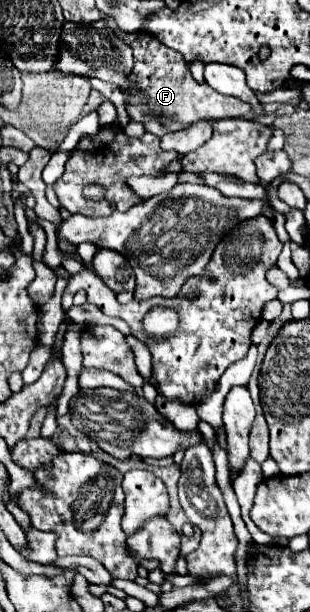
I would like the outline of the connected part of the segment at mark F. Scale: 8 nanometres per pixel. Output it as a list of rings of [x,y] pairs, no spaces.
[[[146,31],[140,33],[122,33],[122,39],[126,45],[134,51],[134,69],[128,75],[130,87],[126,89],[126,113],[130,121],[152,121],[158,119],[162,123],[180,123],[180,125],[192,125],[200,119],[224,119],[224,117],[248,117],[254,119],[256,113],[252,107],[232,95],[222,95],[214,91],[206,81],[198,83],[184,57],[176,53],[174,49],[160,43],[156,37],[150,37]]]

